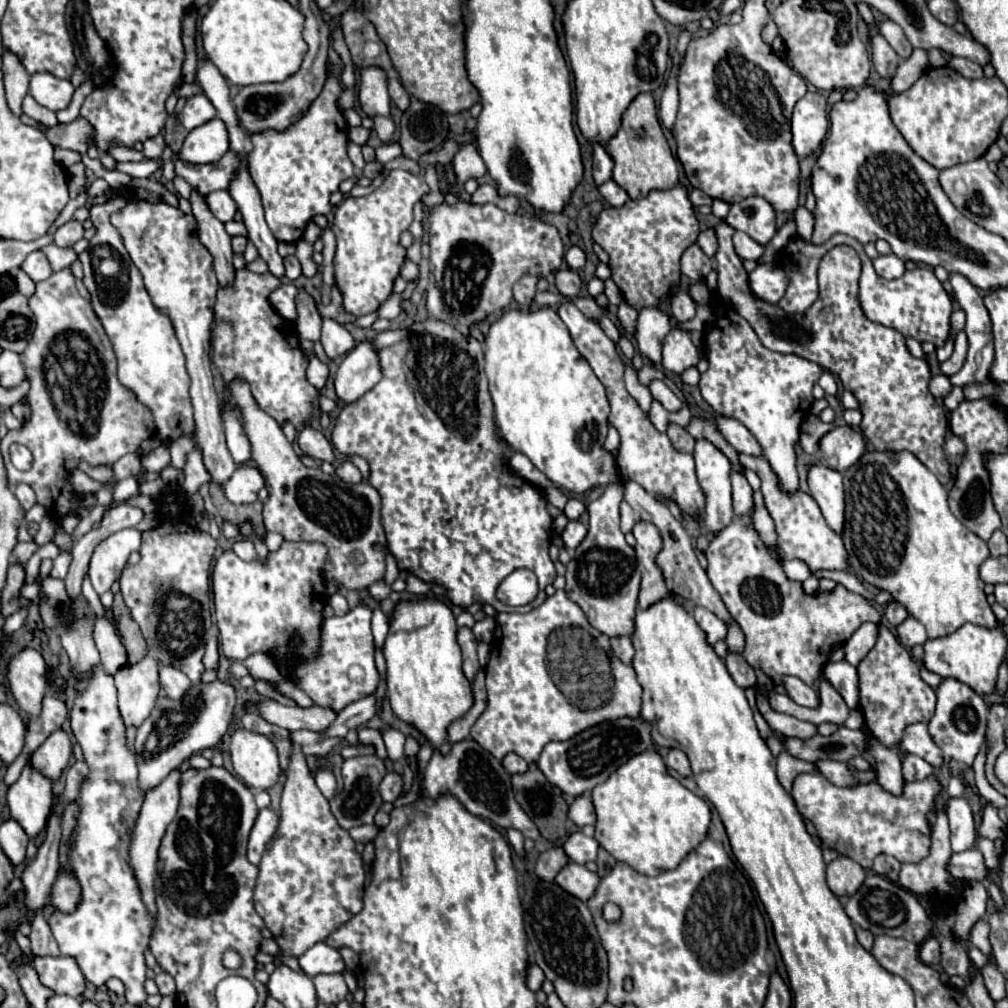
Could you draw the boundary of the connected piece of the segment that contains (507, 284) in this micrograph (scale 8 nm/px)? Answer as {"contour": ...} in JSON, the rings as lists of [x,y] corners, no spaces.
{"contour":[[[442,203],[426,217],[430,235],[430,273],[434,283],[426,291],[426,311],[444,323],[480,325],[484,317],[512,303],[512,285],[524,275],[546,277],[556,273],[564,259],[562,239],[556,227],[524,215],[510,215],[496,205]]]}

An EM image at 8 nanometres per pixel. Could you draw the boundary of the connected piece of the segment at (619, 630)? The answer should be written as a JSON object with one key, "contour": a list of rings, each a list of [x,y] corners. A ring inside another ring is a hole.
{"contour":[[[612,483],[604,493],[590,501],[588,505],[588,535],[578,545],[576,555],[566,565],[566,595],[580,605],[586,613],[590,625],[608,637],[632,637],[634,635],[634,617],[638,607],[638,589],[640,589],[640,571],[634,557],[634,549],[624,541],[620,531],[620,501],[622,501],[622,483]]]}

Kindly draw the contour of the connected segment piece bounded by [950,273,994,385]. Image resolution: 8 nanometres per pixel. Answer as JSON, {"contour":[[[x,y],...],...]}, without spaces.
{"contour":[[[950,275],[950,283],[954,289],[954,295],[960,303],[960,307],[966,311],[966,335],[968,335],[968,355],[966,355],[966,363],[964,367],[950,377],[952,385],[970,385],[970,383],[988,383],[990,381],[990,369],[994,363],[994,343],[992,343],[992,325],[990,325],[990,317],[986,313],[986,307],[982,303],[982,295],[978,293],[978,289],[974,285],[970,285],[970,281],[966,281],[962,275]]]}

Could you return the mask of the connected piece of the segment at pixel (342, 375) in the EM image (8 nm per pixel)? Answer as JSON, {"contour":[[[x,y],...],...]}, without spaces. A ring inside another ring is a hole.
{"contour":[[[372,339],[360,341],[340,363],[336,373],[336,393],[344,403],[352,403],[370,391],[382,379],[382,365],[378,349]]]}

